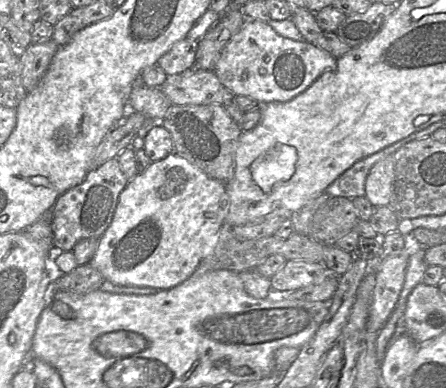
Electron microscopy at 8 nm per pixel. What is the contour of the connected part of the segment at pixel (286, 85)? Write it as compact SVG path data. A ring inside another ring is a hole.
M247 19L239 32L233 36L223 49L214 73L220 82L235 96L250 97L259 104L287 103L310 88L325 72L335 69L338 60L306 41L295 41L278 34L268 23L261 20Z

